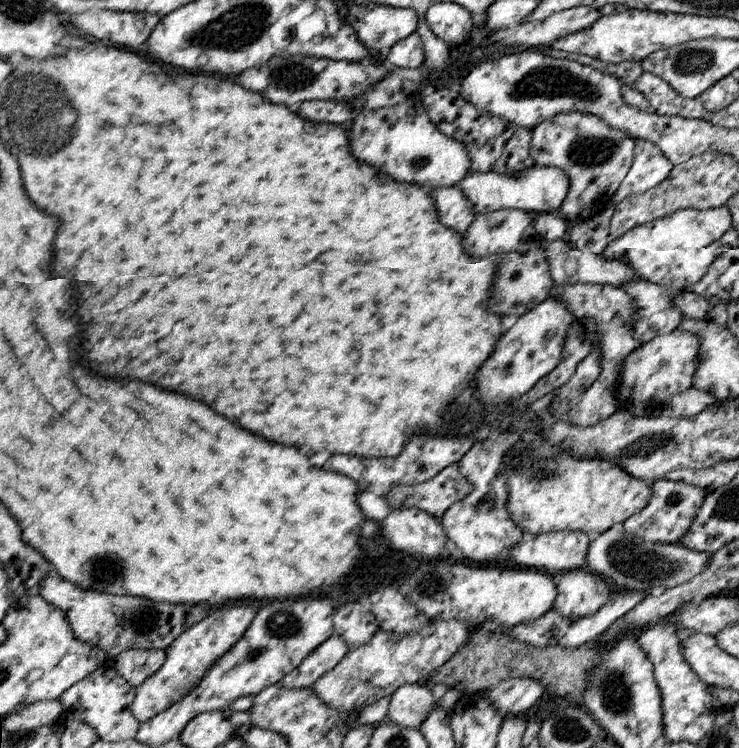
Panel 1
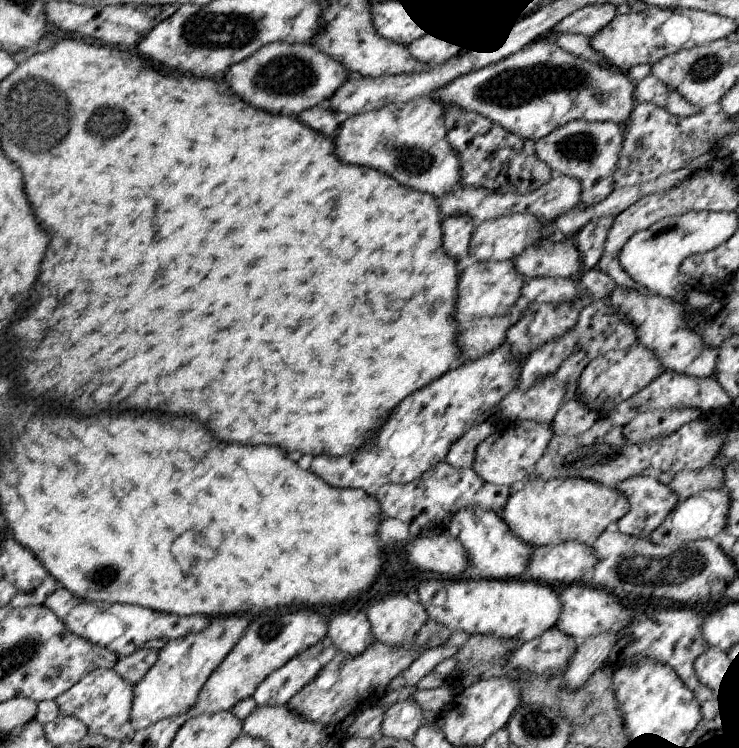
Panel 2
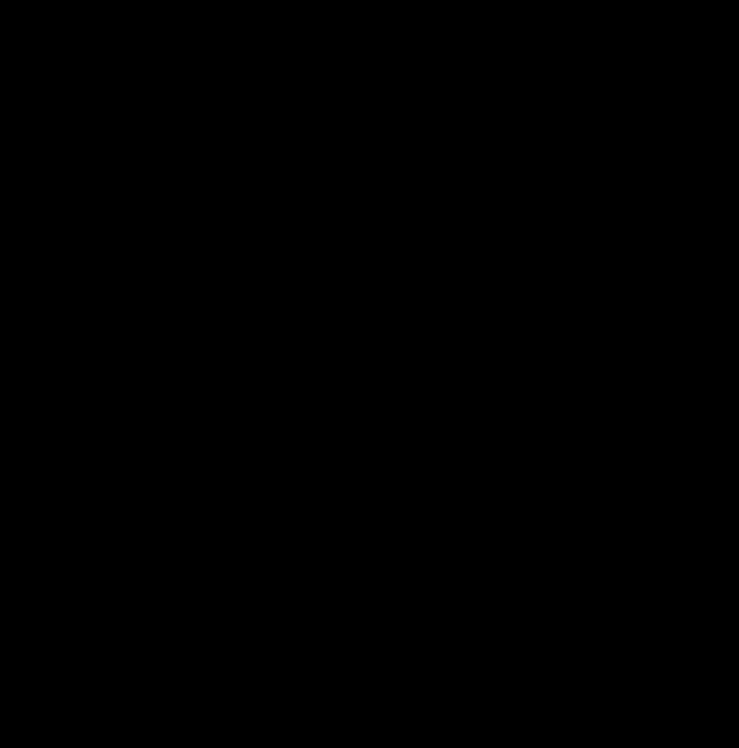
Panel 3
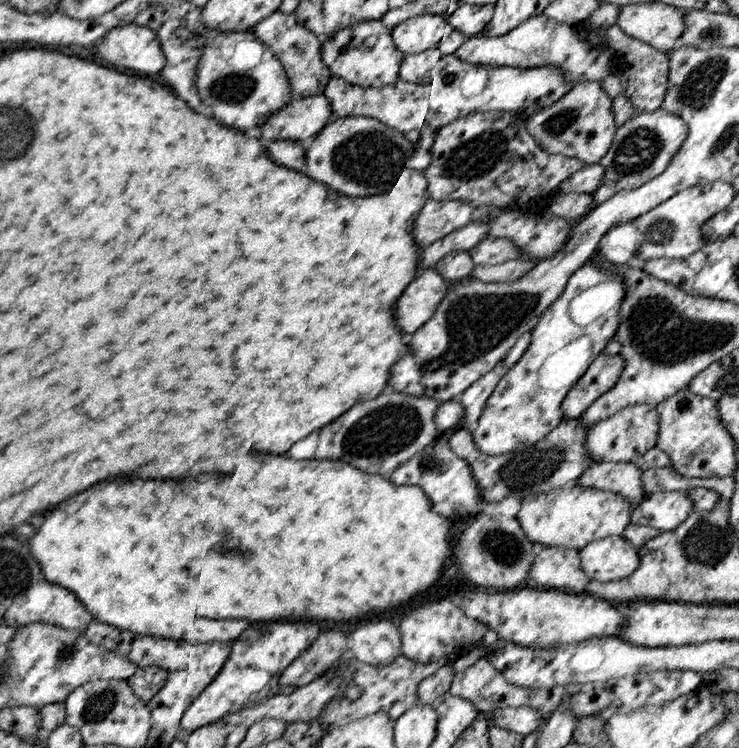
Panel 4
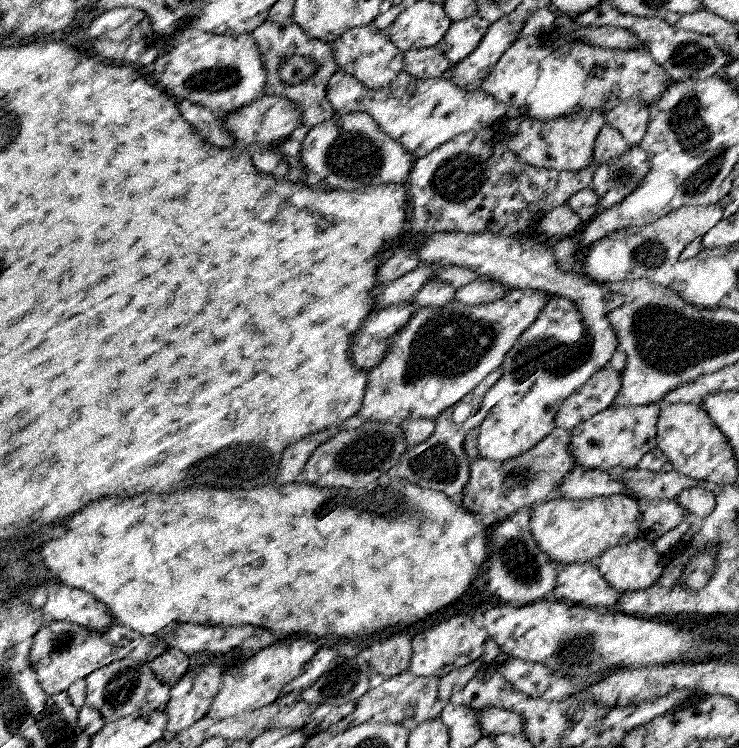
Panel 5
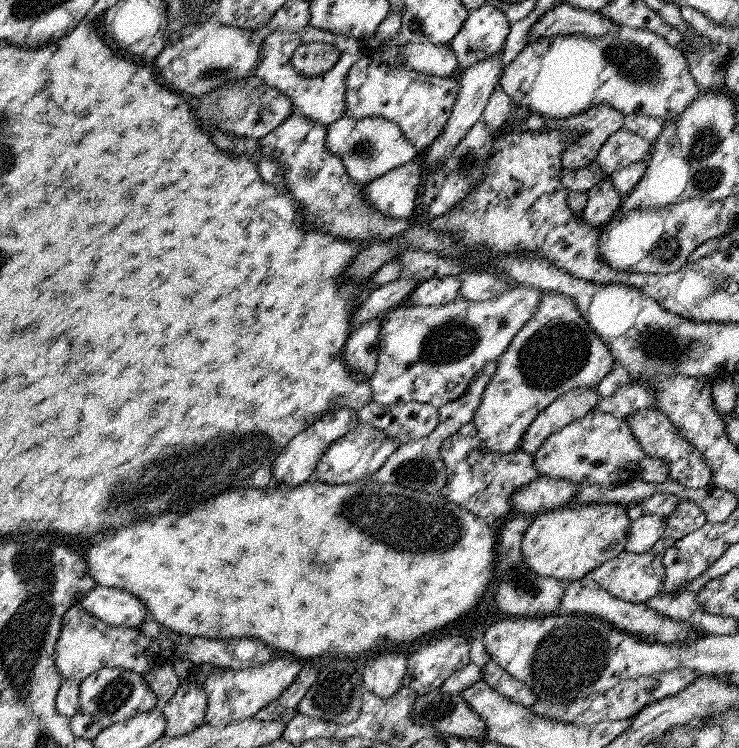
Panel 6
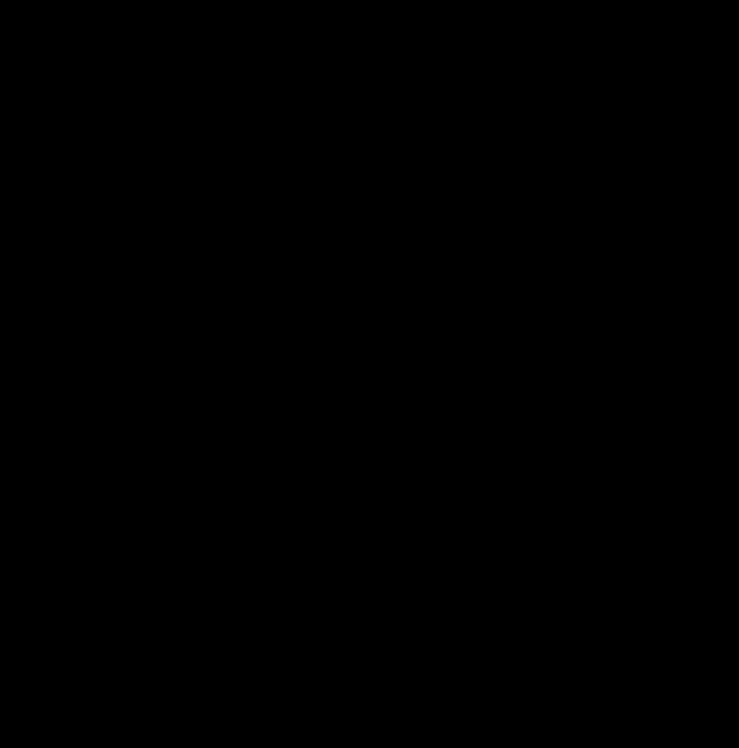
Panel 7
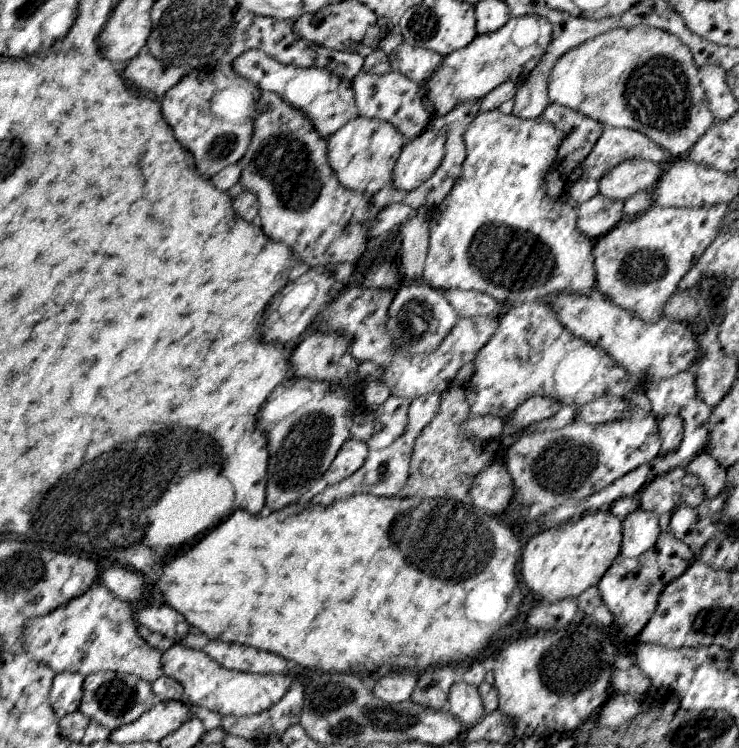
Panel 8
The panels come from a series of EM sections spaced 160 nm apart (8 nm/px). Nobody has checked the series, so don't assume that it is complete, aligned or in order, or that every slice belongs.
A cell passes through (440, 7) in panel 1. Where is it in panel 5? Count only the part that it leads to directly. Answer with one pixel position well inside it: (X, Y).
(464, 37)

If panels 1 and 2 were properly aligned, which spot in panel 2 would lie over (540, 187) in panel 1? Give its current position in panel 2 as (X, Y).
(551, 187)

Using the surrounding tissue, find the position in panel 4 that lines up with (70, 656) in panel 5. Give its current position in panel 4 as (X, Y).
(76, 660)

